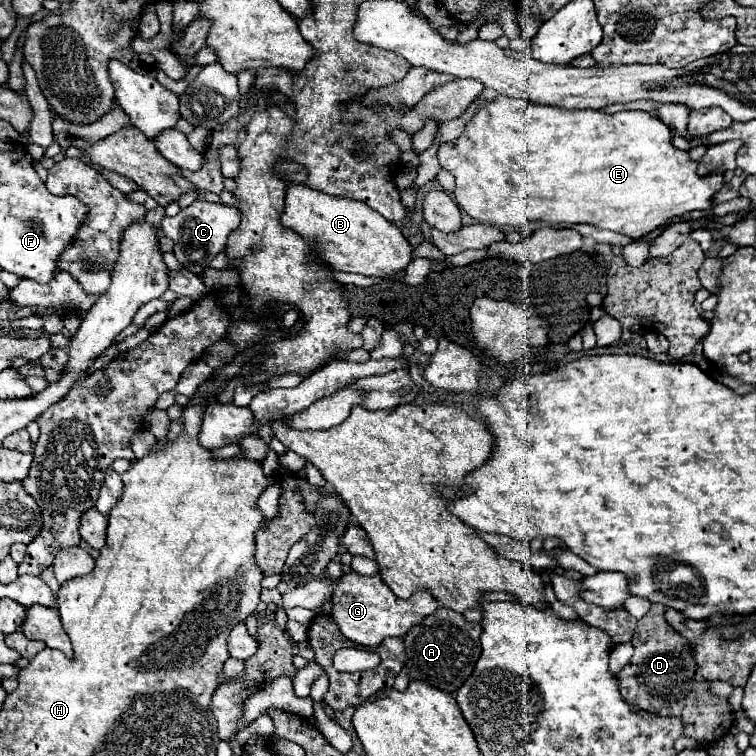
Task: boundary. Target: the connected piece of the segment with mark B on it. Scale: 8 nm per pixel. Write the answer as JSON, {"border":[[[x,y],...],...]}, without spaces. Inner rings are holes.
{"border":[[[307,184],[287,186],[281,224],[301,234],[301,238],[309,244],[311,254],[319,256],[331,268],[341,272],[355,272],[363,276],[393,276],[413,260],[411,244],[393,222],[385,220],[365,202],[329,196],[309,188]]]}

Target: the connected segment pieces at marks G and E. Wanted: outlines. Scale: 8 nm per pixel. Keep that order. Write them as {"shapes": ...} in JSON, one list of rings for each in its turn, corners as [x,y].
{"shapes":[[[[347,572],[341,576],[339,586],[333,594],[331,618],[337,622],[341,634],[361,646],[377,646],[383,638],[405,636],[411,626],[419,624],[423,616],[437,610],[437,600],[427,590],[413,592],[411,598],[397,598],[381,580],[381,574],[361,576],[357,572]]],[[[497,96],[497,100],[479,108],[465,126],[465,132],[455,142],[439,148],[437,158],[441,168],[455,176],[457,204],[483,224],[519,228],[529,220],[543,220],[547,224],[583,222],[625,234],[633,240],[660,227],[662,219],[683,218],[689,212],[701,212],[705,228],[709,228],[715,208],[713,196],[725,184],[725,172],[699,176],[689,154],[673,146],[669,128],[649,112],[567,112],[505,96]]]]}

